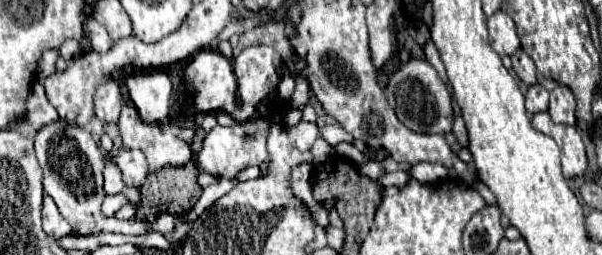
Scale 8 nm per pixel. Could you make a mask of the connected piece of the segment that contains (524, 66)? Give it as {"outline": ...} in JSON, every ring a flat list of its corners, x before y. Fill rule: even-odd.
{"outline":[[519,49,515,55,511,55,513,61,513,71,517,73,517,77,525,83,525,85,535,85,537,83,537,67,533,63,533,59]]}

